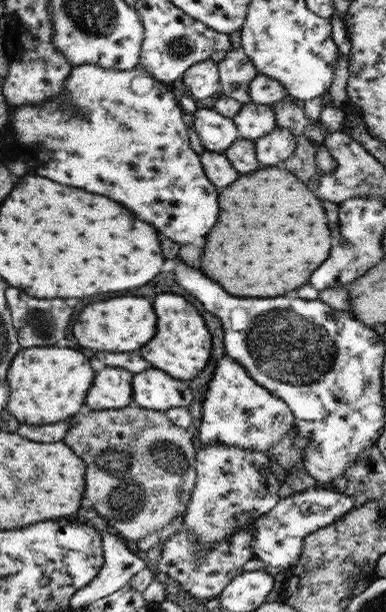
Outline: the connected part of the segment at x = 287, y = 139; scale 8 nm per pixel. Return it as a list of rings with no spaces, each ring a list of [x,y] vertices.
[[[275,128],[254,140],[257,159],[262,167],[279,166],[292,157],[298,145],[296,135],[289,128]]]

